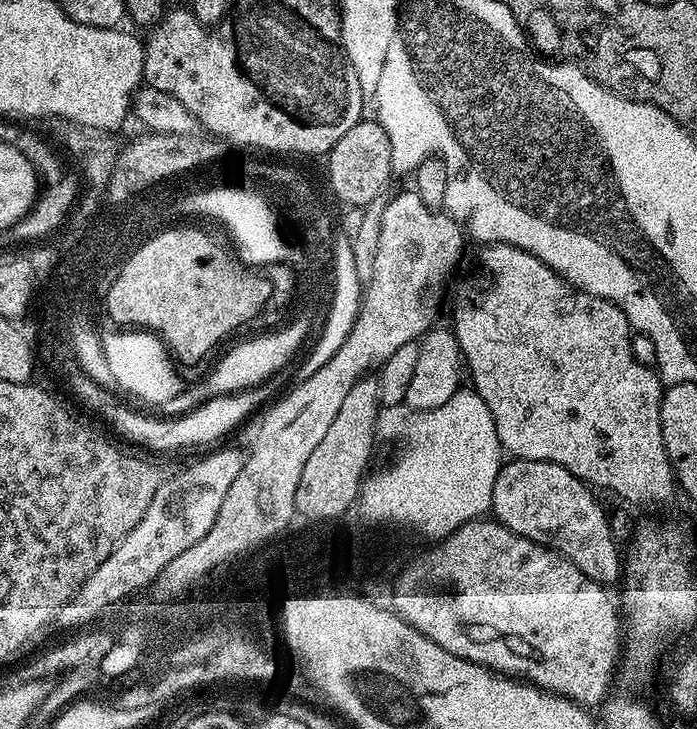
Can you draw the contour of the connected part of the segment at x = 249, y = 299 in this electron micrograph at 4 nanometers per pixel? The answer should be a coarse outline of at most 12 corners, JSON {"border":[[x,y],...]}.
{"border":[[162,230],[104,300],[194,360],[268,294],[205,235]]}

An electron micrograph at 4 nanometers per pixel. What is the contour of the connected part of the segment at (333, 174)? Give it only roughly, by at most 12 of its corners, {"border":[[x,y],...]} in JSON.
{"border":[[362,118],[327,153],[344,204],[381,199],[392,170],[386,130]]}

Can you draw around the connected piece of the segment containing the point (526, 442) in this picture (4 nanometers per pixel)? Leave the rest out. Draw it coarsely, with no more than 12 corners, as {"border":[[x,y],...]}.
{"border":[[516,246],[456,296],[517,460],[678,492],[665,385],[614,302]]}

